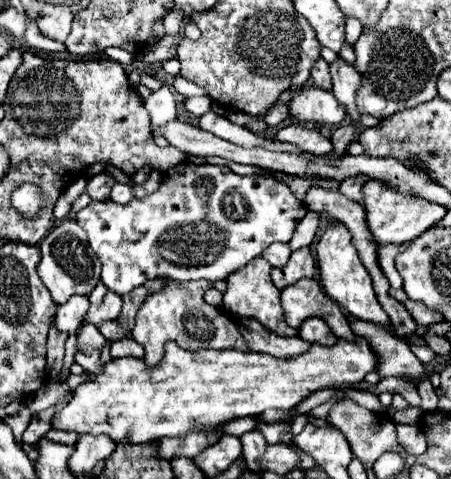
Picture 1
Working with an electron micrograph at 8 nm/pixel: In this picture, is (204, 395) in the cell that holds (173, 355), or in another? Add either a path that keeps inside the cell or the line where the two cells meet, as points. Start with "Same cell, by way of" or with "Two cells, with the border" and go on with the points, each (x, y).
Same cell, by way of (192, 375)

